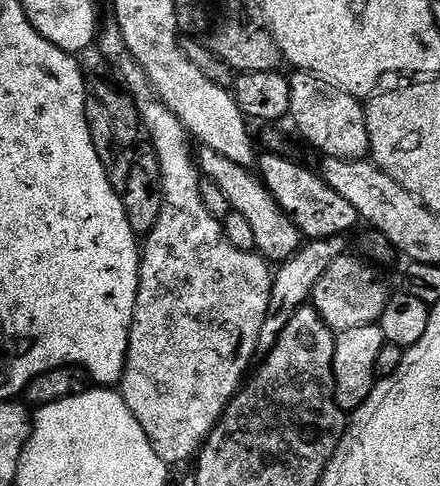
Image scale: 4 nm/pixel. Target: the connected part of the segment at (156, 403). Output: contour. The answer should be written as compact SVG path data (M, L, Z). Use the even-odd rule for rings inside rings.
M115 21L103 22L96 47L102 50L107 64L118 66L117 78L138 106L148 139L150 135L149 146L158 154L162 170L162 212L140 247L136 309L130 326L128 357L126 368L122 370L120 394L128 409L132 409L132 417L140 421L140 429L144 429L160 461L167 465L186 463L189 459L191 462L202 450L212 429L226 414L226 407L238 394L251 370L250 362L256 359L260 329L264 329L264 317L268 313L268 297L272 297L272 267L261 255L236 249L224 233L222 220L208 213L202 200L204 179L192 162L192 151L190 155L192 136L151 90L144 69L125 47L120 25Z

